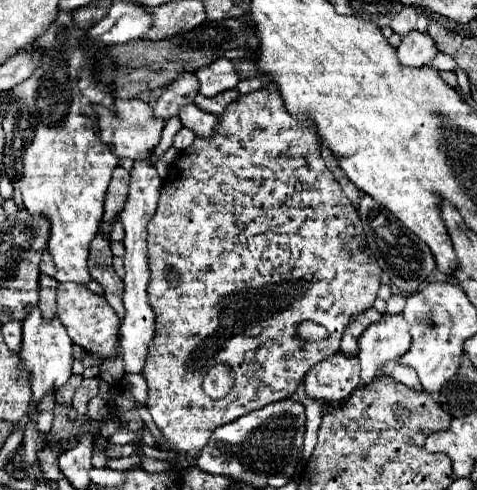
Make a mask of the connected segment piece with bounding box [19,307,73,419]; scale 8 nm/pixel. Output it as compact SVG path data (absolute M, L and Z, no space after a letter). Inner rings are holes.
M31 307L27 317L21 321L23 325L23 343L21 343L21 351L19 357L23 359L25 367L31 371L31 389L33 389L33 403L31 403L31 419L37 417L37 403L39 399L49 393L49 391L57 391L63 383L67 383L67 379L71 377L71 365L73 365L73 341L67 335L63 323L59 321L59 317L53 319L43 319L41 309L39 307Z

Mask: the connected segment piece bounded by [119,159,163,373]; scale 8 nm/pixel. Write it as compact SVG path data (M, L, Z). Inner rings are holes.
M137 161L133 171L131 171L131 189L129 189L129 199L127 205L121 213L121 223L125 227L125 289L123 289L123 305L125 305L125 319L121 325L121 349L123 349L123 361L125 361L125 371L127 373L139 373L145 365L145 355L149 349L149 343L155 335L155 319L153 319L153 309L147 305L147 293L145 287L149 282L149 267L147 259L146 227L147 221L153 217L157 201L159 201L159 189L161 189L161 179L155 171L155 167L147 161Z

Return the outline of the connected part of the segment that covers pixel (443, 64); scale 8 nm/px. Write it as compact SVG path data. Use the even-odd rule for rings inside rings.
M437 53L437 55L435 55L435 59L429 63L429 67L439 69L439 71L453 71L457 65L455 65L455 61L451 61L447 55Z

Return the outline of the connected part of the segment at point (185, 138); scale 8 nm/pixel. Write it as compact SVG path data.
M183 127L183 129L175 135L173 147L175 147L177 151L183 151L183 149L187 149L187 145L193 143L193 139L195 139L195 133L191 133L191 129L185 129L185 127Z

